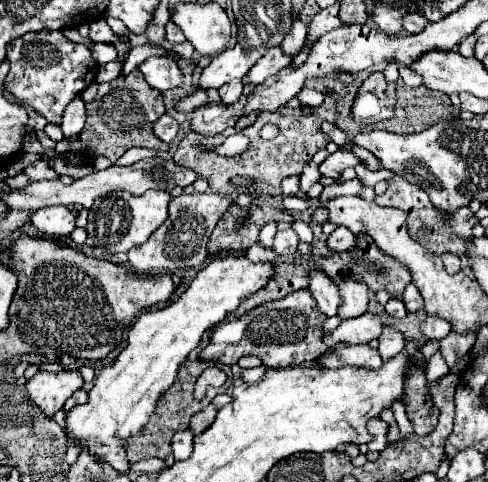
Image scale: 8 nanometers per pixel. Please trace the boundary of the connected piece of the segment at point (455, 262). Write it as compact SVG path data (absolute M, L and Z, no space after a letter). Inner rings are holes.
M445 253L445 255L441 255L441 261L443 261L443 265L449 273L459 273L461 271L461 259L457 255Z

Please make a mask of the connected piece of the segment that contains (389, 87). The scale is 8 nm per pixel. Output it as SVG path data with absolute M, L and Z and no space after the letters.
M371 73L363 85L359 87L353 107L351 119L357 123L379 123L393 117L395 109L395 85L387 83L383 73Z

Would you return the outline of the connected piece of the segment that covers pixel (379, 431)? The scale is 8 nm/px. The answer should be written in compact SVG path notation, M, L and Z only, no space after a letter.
M373 417L369 419L367 423L367 431L371 433L371 443L367 443L367 447L371 451L381 451L383 445L387 445L387 431L389 431L389 425L381 419L381 417Z

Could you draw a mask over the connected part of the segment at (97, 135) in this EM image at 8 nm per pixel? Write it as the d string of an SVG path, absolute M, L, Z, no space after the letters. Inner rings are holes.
M133 69L129 75L119 75L113 81L101 83L97 97L87 105L87 123L79 133L79 141L87 145L81 153L85 163L93 163L99 157L107 157L115 163L131 147L147 147L153 151L169 151L165 141L159 141L153 133L153 123L165 113L163 95L157 89L151 89L143 75Z

